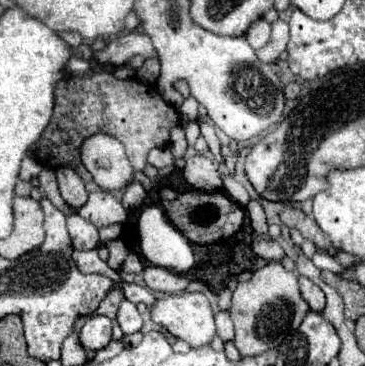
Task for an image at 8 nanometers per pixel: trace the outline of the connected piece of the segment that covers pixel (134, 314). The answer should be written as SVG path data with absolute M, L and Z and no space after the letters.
M127 298L121 302L121 306L117 310L117 322L119 322L119 326L121 326L125 336L129 336L133 332L139 332L141 324L143 324L137 306L133 302L129 302Z

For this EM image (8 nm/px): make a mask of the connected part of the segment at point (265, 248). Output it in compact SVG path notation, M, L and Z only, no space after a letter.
M255 240L253 252L265 260L281 260L285 256L283 248L275 240Z

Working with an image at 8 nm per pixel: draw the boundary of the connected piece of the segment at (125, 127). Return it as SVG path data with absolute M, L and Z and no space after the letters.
M95 72L91 76L67 76L55 88L55 110L49 126L39 138L39 144L31 146L37 162L45 168L57 170L63 166L73 168L85 182L89 182L89 172L81 168L79 148L83 140L91 134L107 132L115 136L125 148L135 170L147 164L147 154L151 148L161 148L169 144L169 130L179 124L177 110L167 104L161 94L135 78L119 80L109 72Z

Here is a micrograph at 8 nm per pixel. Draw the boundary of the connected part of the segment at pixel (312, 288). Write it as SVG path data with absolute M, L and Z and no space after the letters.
M303 276L299 278L299 286L301 286L301 296L309 304L309 308L315 312L321 312L325 308L323 290L317 284L313 284L309 278L303 278Z

